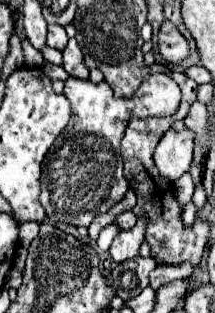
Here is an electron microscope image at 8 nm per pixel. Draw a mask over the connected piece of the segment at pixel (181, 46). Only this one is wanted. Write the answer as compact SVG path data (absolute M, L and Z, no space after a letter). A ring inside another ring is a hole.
M169 19L161 25L159 33L159 53L167 63L183 63L189 57L189 43L187 39L181 35L181 31L177 27L173 27L173 23L169 23Z

